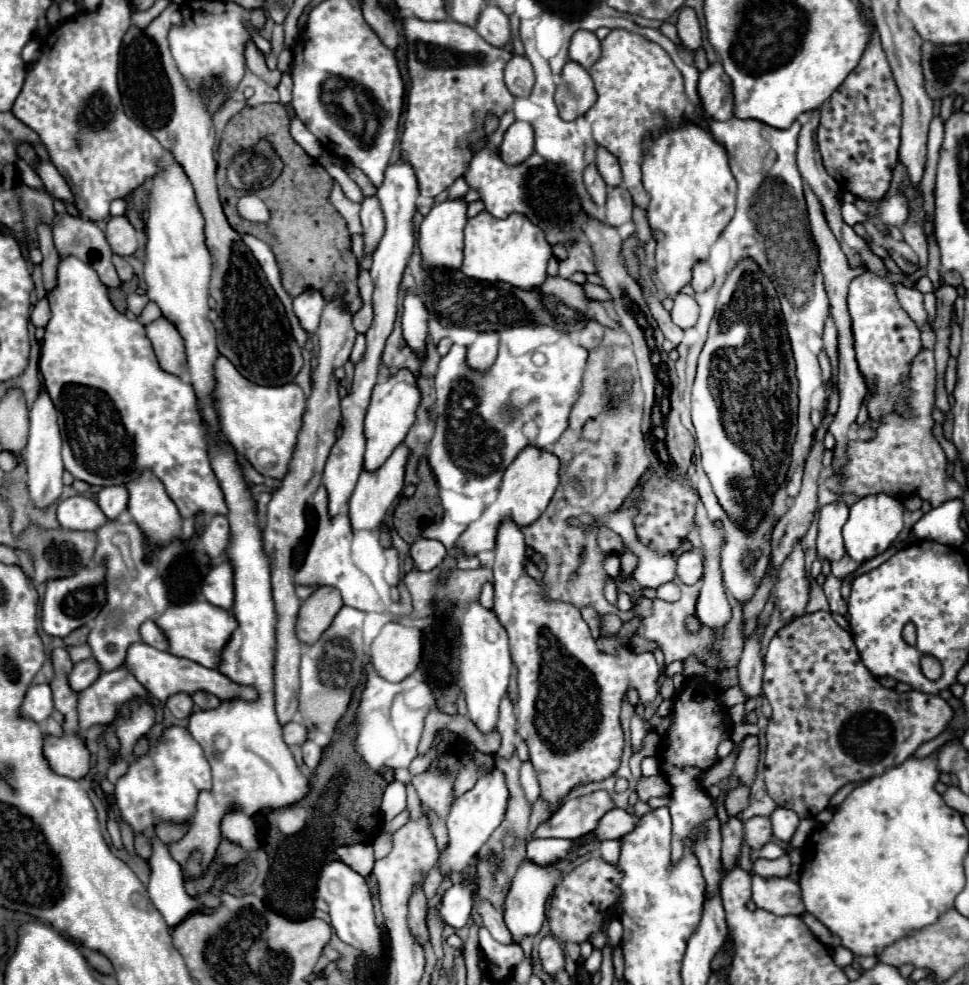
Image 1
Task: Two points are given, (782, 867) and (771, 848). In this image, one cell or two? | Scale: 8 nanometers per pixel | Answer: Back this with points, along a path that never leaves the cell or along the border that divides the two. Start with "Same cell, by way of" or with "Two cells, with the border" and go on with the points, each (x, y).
Two cells, with the border (753, 863), (755, 863), (758, 859), (761, 858), (774, 860), (780, 858), (781, 856), (784, 856), (786, 853)

